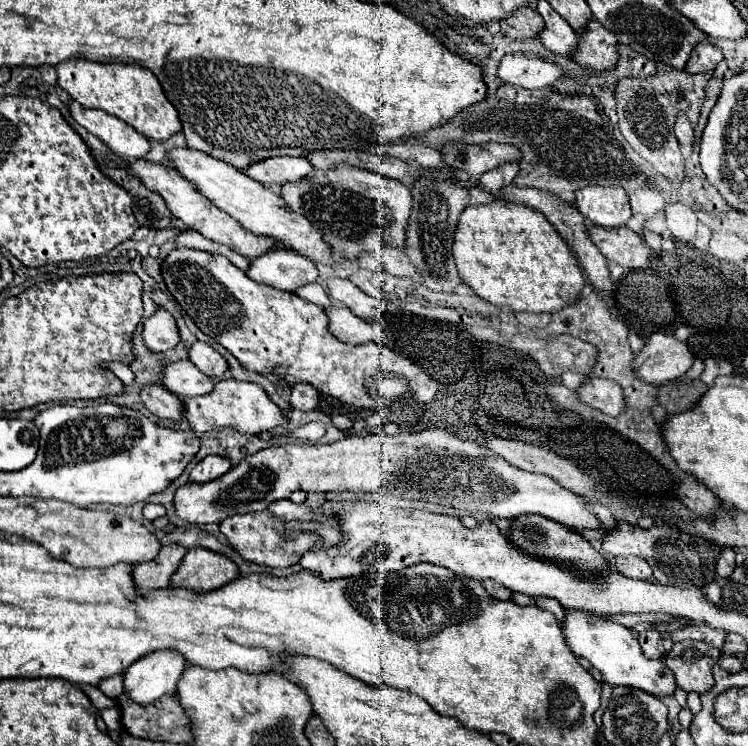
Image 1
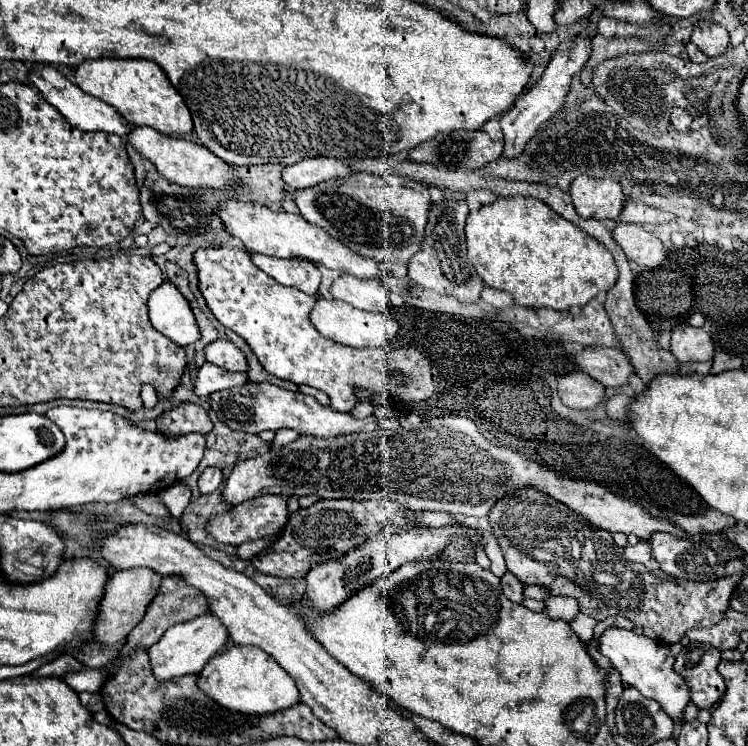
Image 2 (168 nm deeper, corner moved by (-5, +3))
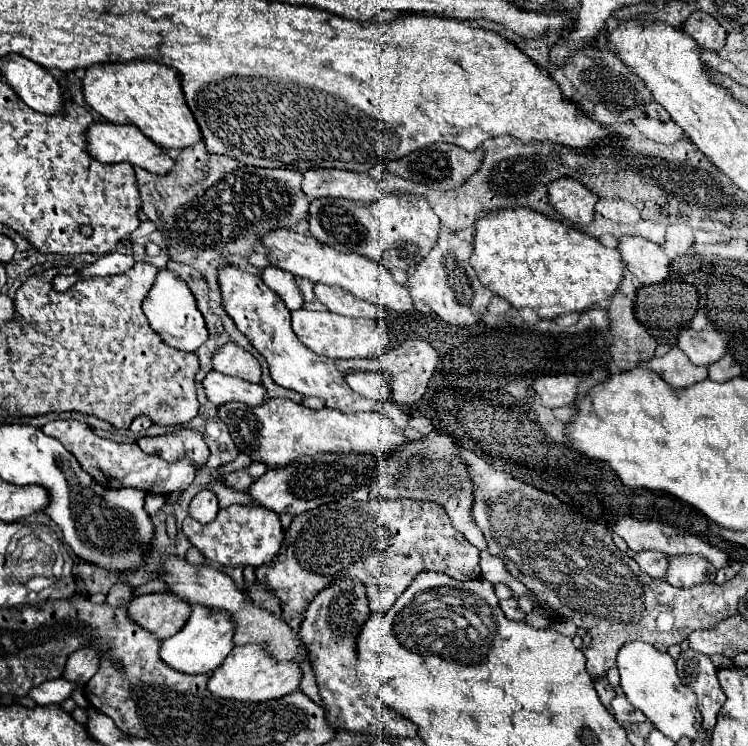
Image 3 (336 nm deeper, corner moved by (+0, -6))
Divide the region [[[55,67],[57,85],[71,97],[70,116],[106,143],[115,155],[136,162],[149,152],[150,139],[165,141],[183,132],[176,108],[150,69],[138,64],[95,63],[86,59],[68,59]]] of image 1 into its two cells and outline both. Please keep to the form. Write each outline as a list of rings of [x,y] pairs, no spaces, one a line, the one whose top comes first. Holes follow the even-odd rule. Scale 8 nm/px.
[[[68,59],[56,67],[59,87],[88,109],[100,109],[118,117],[148,140],[165,141],[183,132],[179,115],[164,94],[154,73],[138,64],[95,63],[86,59]]]
[[[71,98],[68,112],[82,128],[106,143],[115,155],[129,162],[145,158],[150,150],[149,140],[144,135],[106,111],[88,109]]]

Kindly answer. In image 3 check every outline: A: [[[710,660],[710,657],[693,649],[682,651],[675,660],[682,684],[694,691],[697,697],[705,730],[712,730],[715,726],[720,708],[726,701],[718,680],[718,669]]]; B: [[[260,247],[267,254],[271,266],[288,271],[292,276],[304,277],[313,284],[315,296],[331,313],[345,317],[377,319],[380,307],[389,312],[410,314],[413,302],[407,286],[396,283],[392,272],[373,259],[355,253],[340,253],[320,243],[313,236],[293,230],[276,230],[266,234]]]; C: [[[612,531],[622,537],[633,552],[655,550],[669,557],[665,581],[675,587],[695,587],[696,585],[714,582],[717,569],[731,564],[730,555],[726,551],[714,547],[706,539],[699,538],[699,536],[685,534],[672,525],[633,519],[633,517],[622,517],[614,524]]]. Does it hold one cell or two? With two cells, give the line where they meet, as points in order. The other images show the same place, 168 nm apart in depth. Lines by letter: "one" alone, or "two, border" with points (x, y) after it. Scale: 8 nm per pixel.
A: one
B: two, border (312, 283), (321, 282), (323, 284), (342, 286), (354, 295), (379, 307)
C: two, border (669, 558), (674, 554), (696, 553), (707, 558), (717, 568)

